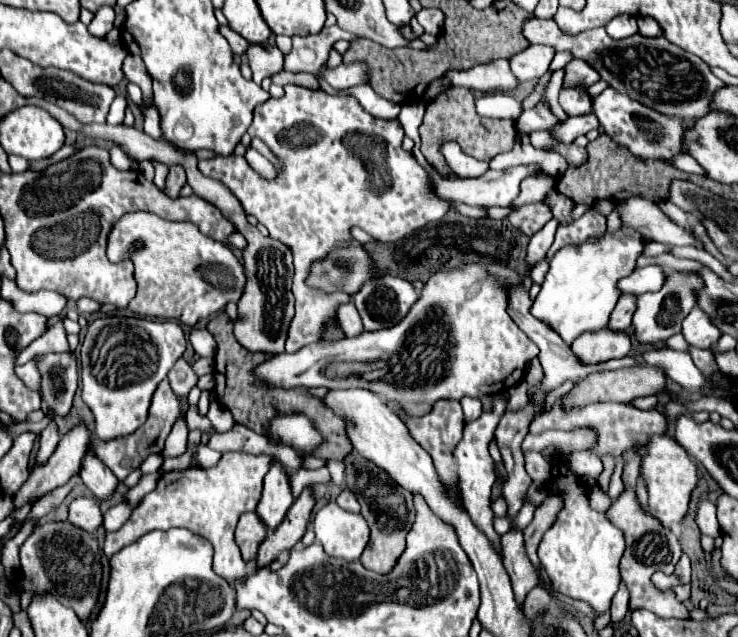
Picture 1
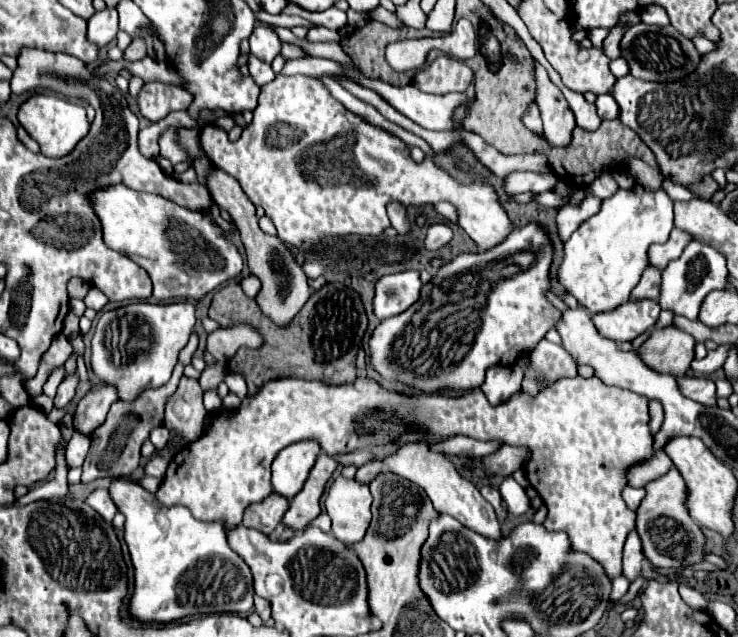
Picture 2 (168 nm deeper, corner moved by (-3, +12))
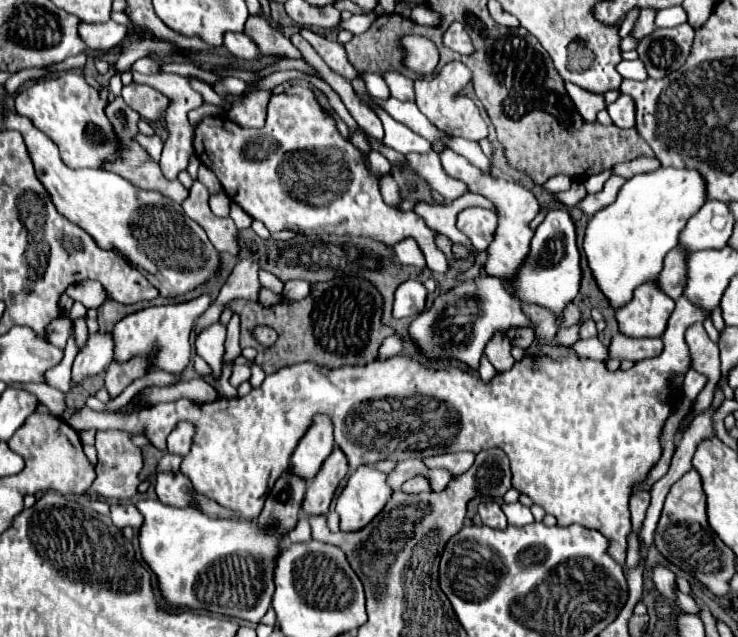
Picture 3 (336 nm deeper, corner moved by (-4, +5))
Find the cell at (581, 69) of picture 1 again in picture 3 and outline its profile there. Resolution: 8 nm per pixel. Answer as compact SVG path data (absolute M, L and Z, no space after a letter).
M644 9L644 11L640 13L640 19L636 21L636 27L634 27L634 31L632 31L632 33L636 35L636 39L642 39L642 37L650 35L650 31L656 29L654 17L656 17L656 9Z

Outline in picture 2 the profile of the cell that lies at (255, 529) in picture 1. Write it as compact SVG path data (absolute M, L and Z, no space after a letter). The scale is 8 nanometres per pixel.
M275 492L265 498L263 502L259 504L251 504L247 510L245 510L245 516L243 516L243 526L245 528L255 528L263 534L271 534L279 522L281 522L281 516L285 514L287 510L287 500L283 496L277 496Z

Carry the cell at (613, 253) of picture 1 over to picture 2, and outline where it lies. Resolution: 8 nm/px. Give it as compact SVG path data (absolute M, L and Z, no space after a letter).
M659 188L659 190L619 190L611 198L603 200L601 210L585 220L565 242L563 248L563 260L557 270L557 280L561 286L577 298L579 306L587 308L591 314L599 312L611 312L617 306L625 304L629 300L631 290L637 286L641 272L647 268L647 248L651 244L665 242L669 238L669 232L673 230L673 200Z

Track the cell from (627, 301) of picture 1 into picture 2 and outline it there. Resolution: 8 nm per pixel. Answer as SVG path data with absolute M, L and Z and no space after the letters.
M649 266L643 272L639 284L633 288L630 297L633 300L642 300L650 297L650 292L659 292L659 278L661 278L661 272L657 268Z

